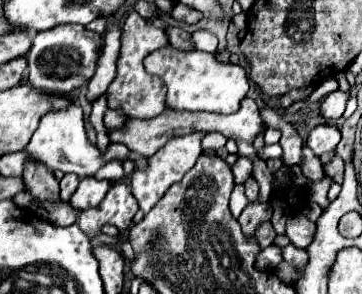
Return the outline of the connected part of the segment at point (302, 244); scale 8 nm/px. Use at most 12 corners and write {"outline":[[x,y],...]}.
{"outline":[[303,212],[287,218],[287,238],[295,248],[307,248],[315,222]]}

